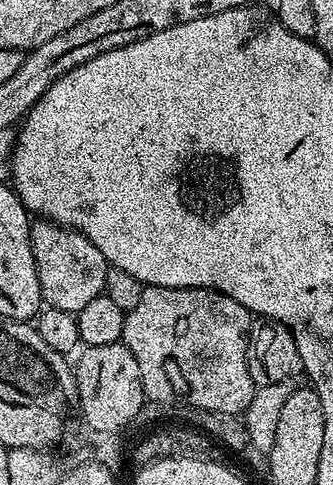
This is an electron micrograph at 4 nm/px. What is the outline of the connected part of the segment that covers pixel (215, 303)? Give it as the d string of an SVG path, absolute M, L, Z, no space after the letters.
M143 286L136 309L126 312L121 342L126 344L132 357L136 357L136 365L140 365L147 400L170 403L179 399L186 407L241 416L256 390L246 356L252 332L250 319L252 312L223 291L210 291L207 287Z

